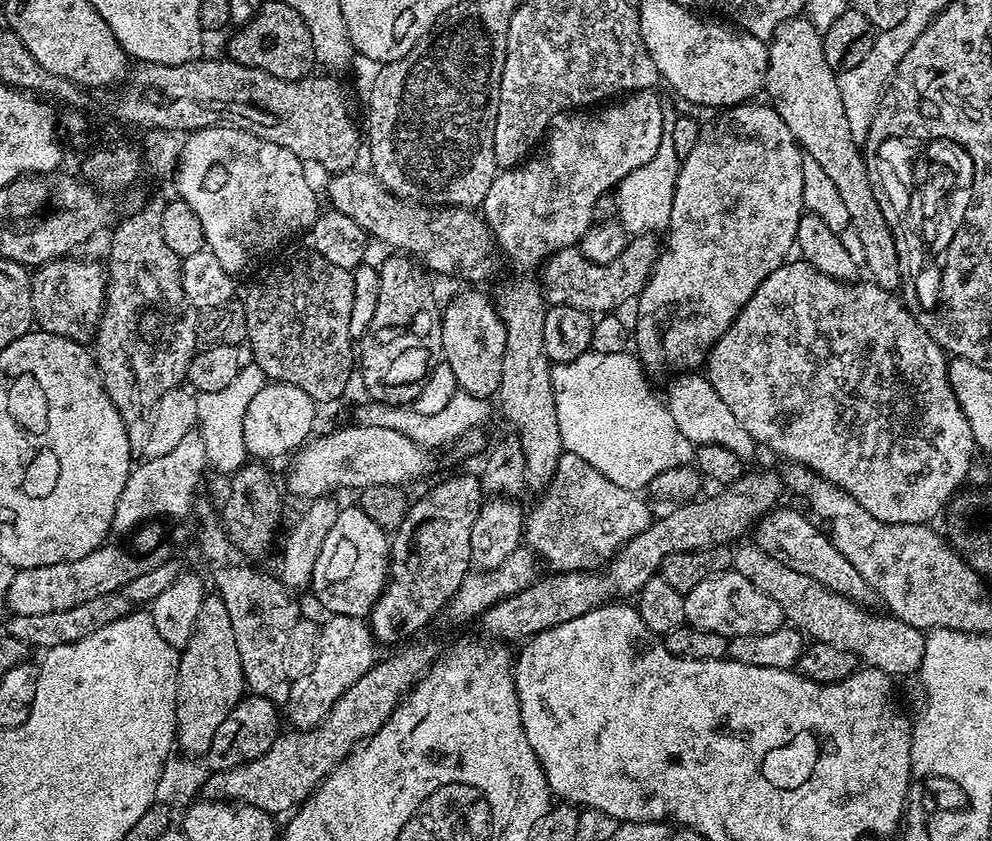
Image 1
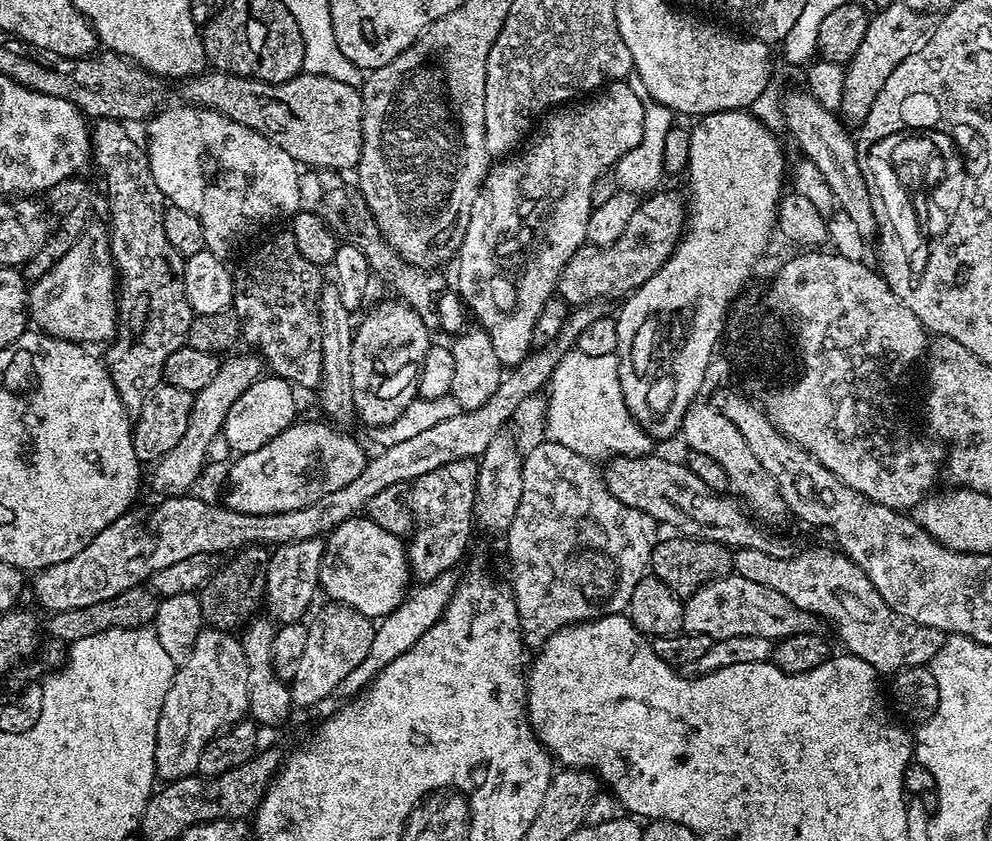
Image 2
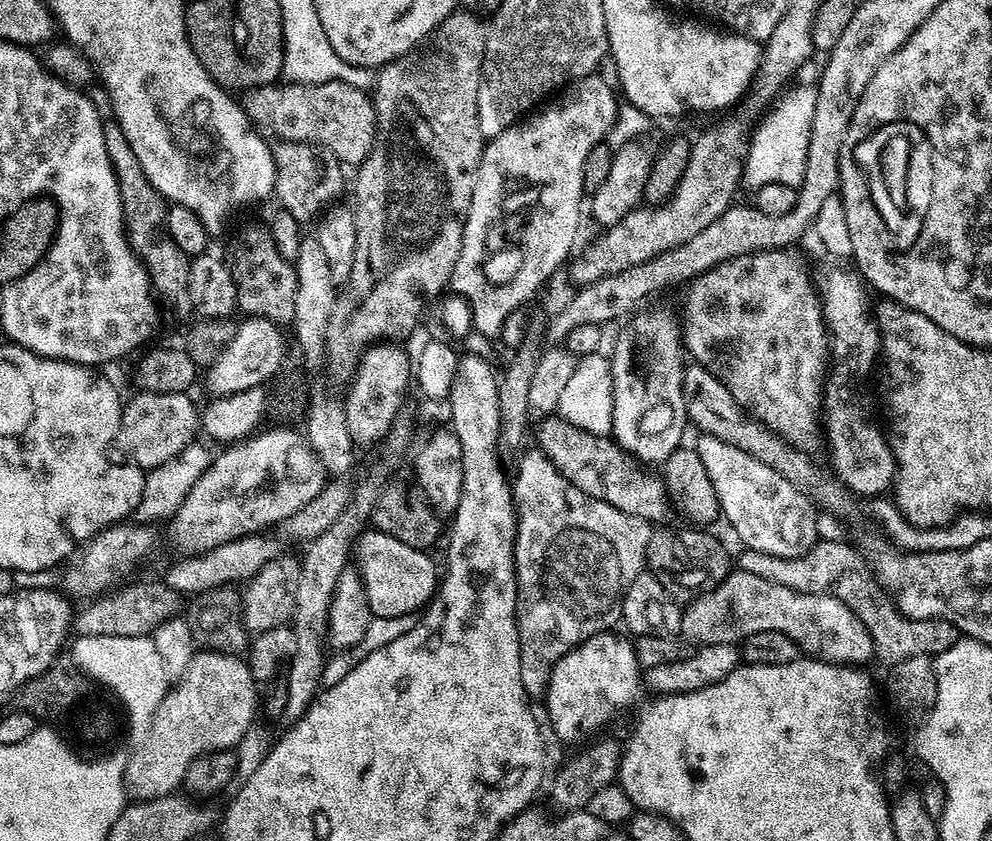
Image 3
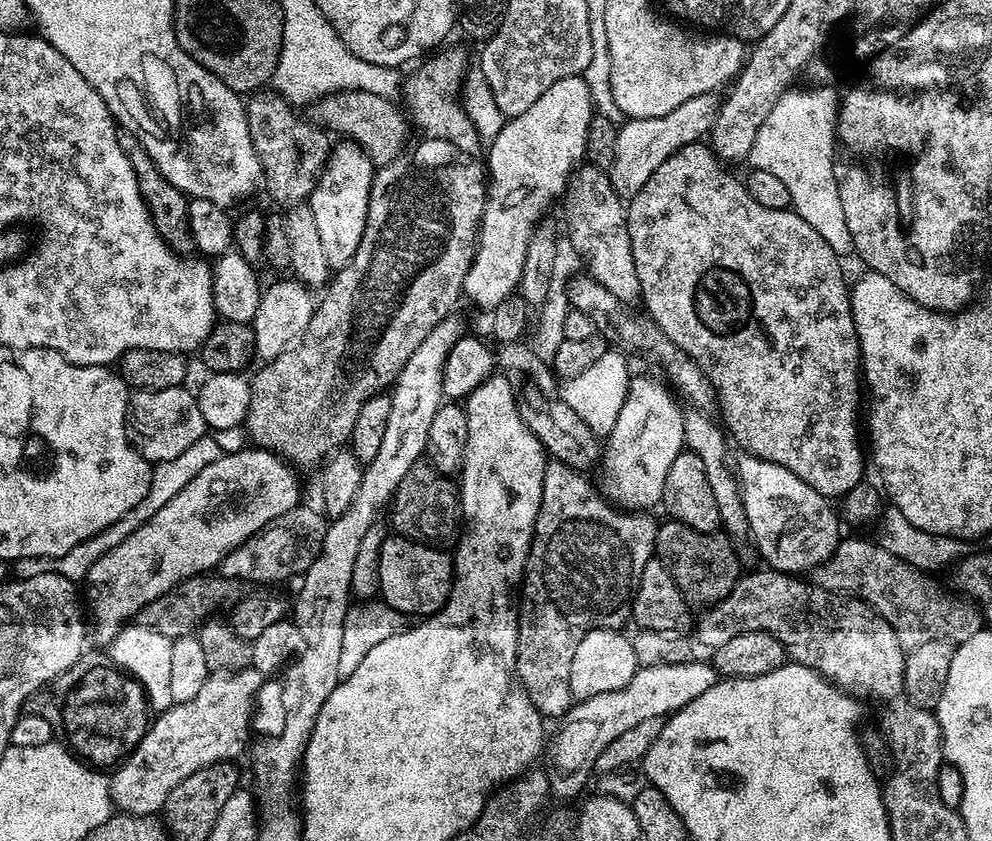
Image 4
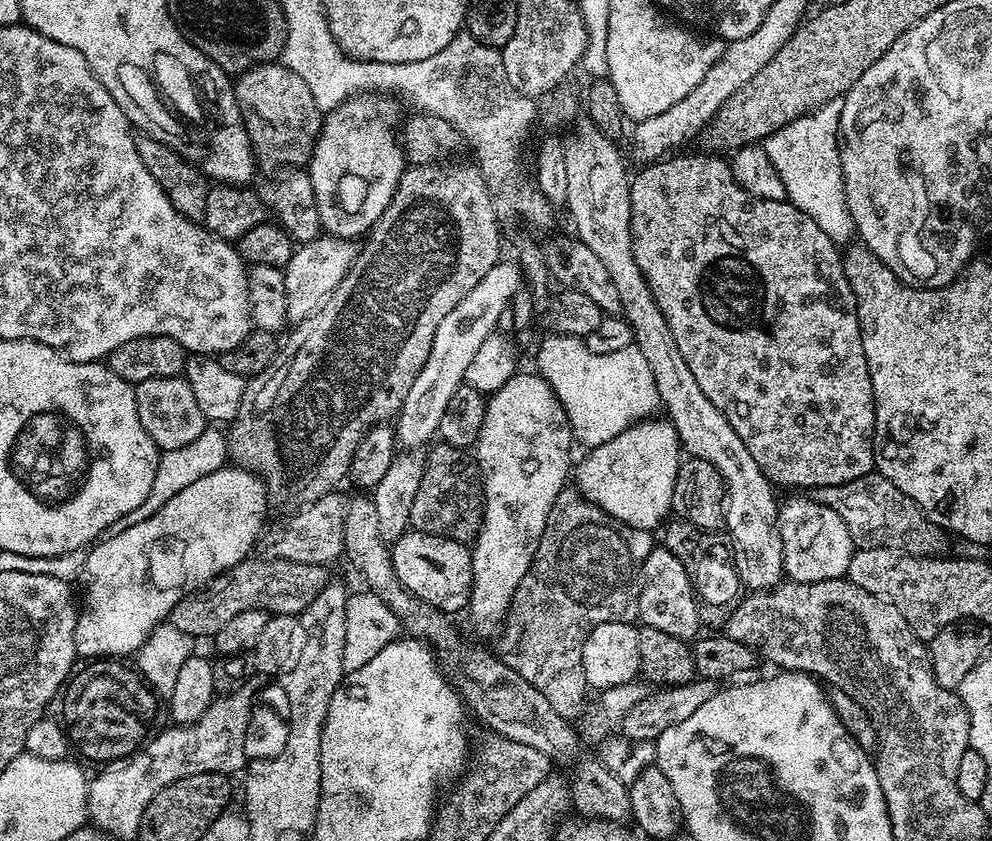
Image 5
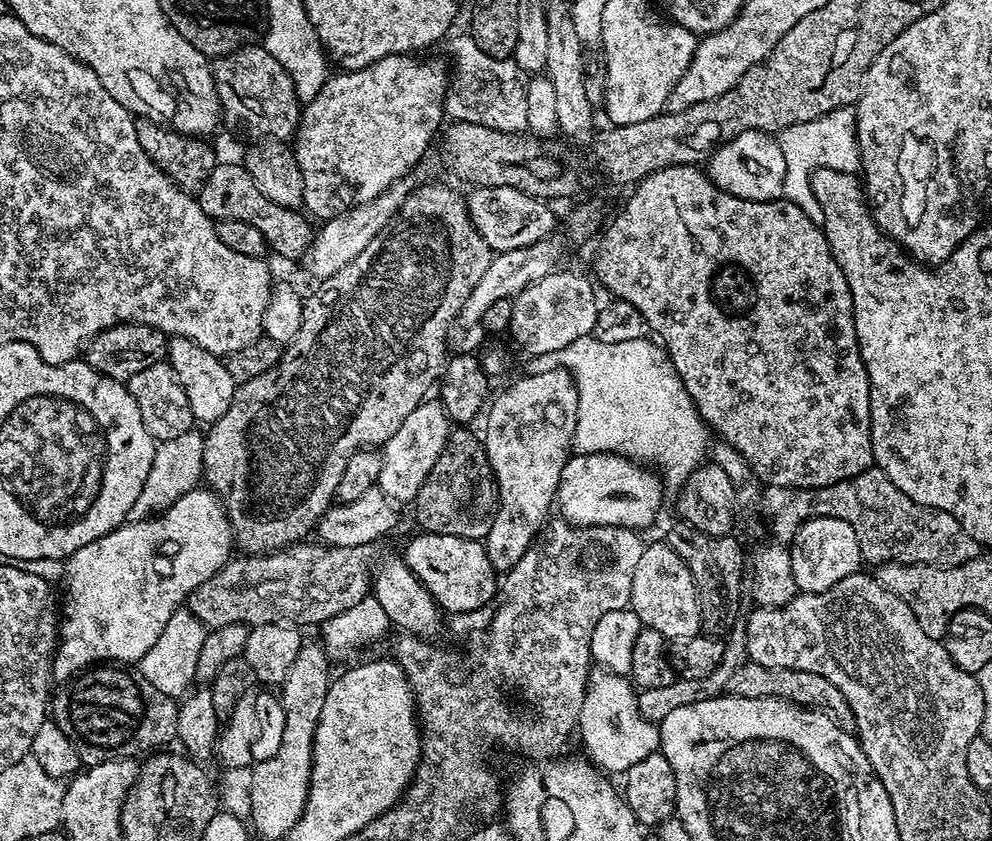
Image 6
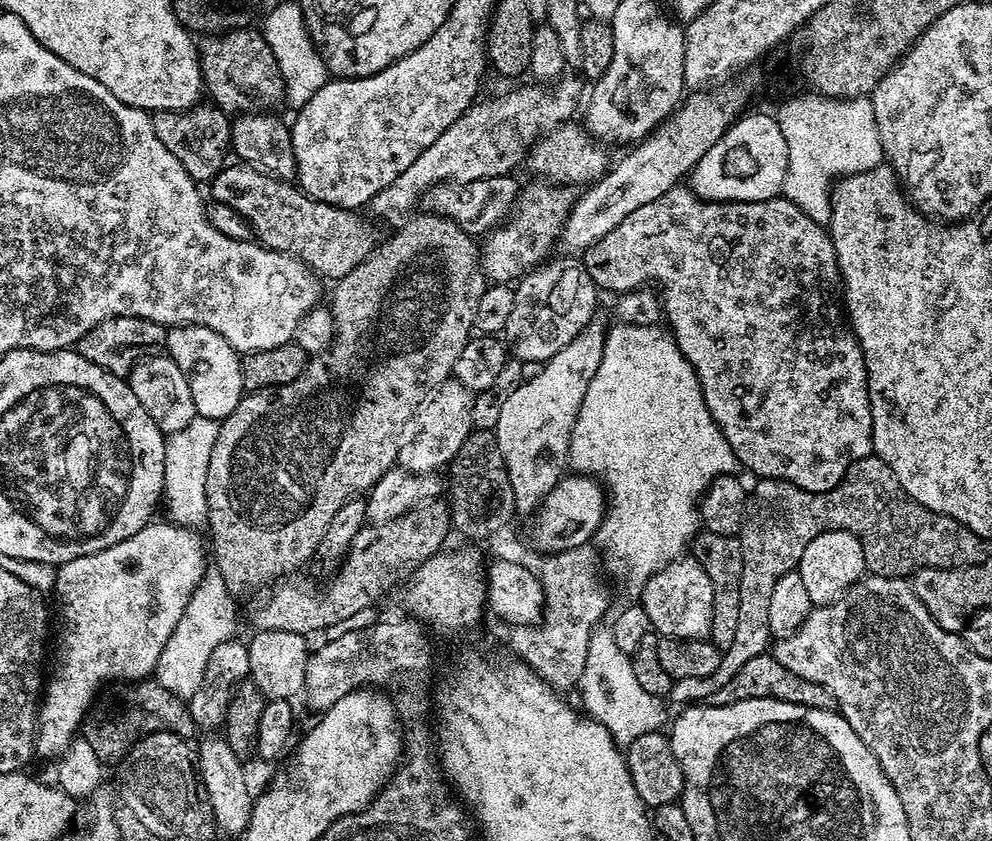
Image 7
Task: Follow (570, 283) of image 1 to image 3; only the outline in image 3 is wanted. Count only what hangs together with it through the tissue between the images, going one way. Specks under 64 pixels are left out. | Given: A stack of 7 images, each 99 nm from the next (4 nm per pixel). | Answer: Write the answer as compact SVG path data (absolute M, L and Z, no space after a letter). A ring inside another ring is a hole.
M720 120L717 124L712 124L697 140L692 144L692 153L688 159L686 170L678 182L676 191L668 197L667 201L659 205L657 212L651 212L648 206L637 206L632 211L627 212L624 218L618 223L611 225L589 248L581 247L579 251L571 257L570 279L573 285L583 286L598 282L607 276L618 274L626 270L632 264L644 263L648 259L654 259L656 255L668 251L672 247L682 246L693 238L694 234L706 230L706 226L714 222L719 215L722 215L727 208L734 204L732 195L736 192L736 187L741 187L744 178L744 160L748 157L748 141L750 139L749 129L744 129L744 124L740 120Z

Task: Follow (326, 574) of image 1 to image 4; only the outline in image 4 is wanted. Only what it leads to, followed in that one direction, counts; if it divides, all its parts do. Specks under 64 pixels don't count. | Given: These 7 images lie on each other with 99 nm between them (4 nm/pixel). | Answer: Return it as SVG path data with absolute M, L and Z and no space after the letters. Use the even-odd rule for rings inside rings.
M387 537L379 559L379 593L381 599L407 616L418 614L417 617L426 618L430 615L436 615L448 600L452 590L452 581L455 579L455 565L451 555L449 553L446 555L440 550L442 549L421 541L409 540L407 537Z

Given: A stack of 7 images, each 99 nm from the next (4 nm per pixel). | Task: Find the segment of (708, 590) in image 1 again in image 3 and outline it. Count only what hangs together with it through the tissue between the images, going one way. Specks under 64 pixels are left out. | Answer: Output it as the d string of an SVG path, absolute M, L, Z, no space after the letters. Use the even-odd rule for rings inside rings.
M732 570L718 587L695 597L689 604L692 605L680 613L679 635L700 646L739 645L759 632L778 630L794 638L801 653L831 664L864 666L874 656L872 636L856 617L856 611L837 596L823 592L795 592L790 586L766 582L766 578L758 578L758 574Z

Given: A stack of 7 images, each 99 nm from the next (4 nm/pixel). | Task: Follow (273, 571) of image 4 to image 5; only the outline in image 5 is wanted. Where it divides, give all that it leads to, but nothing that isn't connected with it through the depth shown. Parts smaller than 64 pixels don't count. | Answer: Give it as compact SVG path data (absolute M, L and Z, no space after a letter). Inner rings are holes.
M336 494L318 498L313 504L306 504L303 508L288 514L281 524L274 525L272 529L269 527L259 537L259 551L264 551L263 555L269 560L289 560L292 563L328 566L331 560L340 560L344 550L343 513L343 501L340 502Z

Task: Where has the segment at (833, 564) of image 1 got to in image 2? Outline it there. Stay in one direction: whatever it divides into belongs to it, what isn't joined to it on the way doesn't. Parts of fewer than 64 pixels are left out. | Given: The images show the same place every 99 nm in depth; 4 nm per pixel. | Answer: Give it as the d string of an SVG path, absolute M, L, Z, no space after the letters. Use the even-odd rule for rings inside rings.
M647 454L635 457L616 456L611 460L610 476L606 476L604 480L608 492L623 505L646 513L655 523L662 526L668 524L689 539L714 541L734 550L762 550L774 557L795 555L796 546L786 538L767 535L759 523L753 522L737 497L714 494L707 482L688 467Z

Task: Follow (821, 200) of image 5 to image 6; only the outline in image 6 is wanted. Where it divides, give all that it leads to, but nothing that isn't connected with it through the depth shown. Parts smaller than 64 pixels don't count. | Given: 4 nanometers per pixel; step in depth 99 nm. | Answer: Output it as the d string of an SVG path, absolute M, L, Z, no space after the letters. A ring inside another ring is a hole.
M851 107L835 108L825 116L783 129L778 139L786 158L784 196L792 204L797 204L814 223L823 225L822 206L818 206L818 198L814 198L812 189L812 172L816 168L847 172L861 167L860 152L856 144L855 111Z

